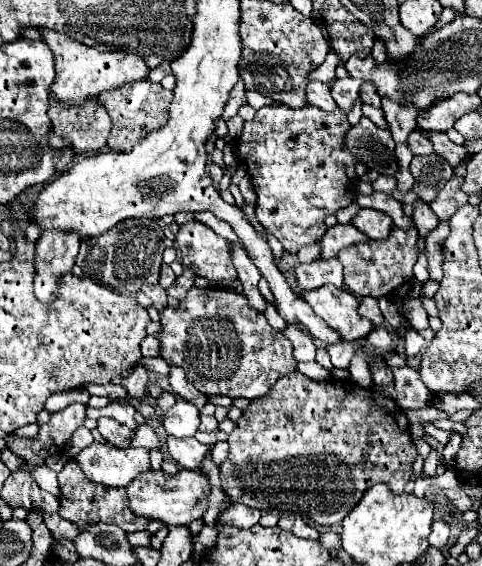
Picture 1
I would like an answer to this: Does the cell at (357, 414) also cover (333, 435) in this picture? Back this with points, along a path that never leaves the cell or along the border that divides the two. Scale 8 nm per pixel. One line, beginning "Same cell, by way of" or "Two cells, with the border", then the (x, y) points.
Same cell, by way of (341, 419)

